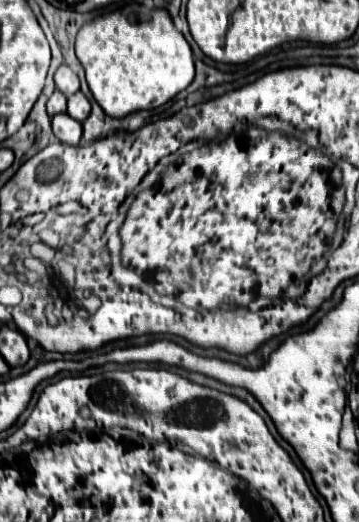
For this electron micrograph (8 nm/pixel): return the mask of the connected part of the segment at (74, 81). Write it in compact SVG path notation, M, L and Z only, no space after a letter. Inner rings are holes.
M61 65L57 69L57 73L55 73L55 85L67 97L73 95L75 91L79 91L79 79L77 79L77 75L67 65Z

